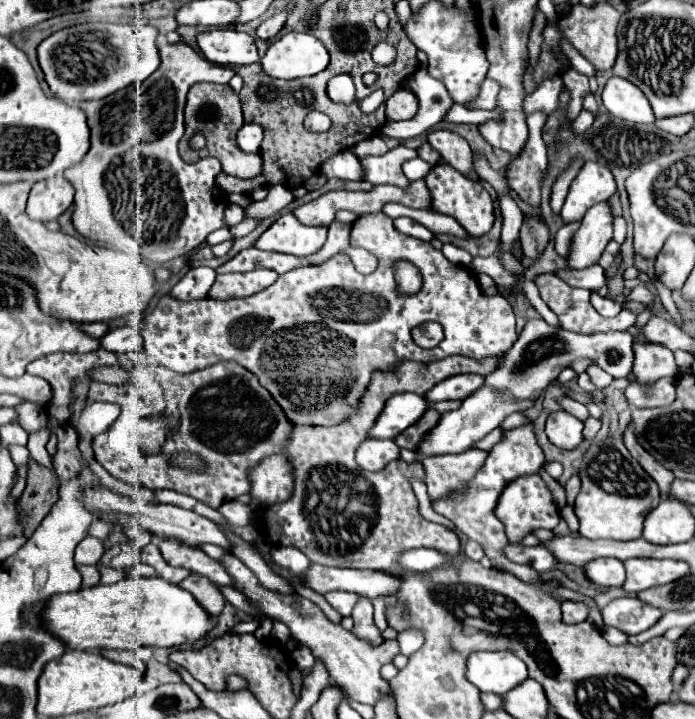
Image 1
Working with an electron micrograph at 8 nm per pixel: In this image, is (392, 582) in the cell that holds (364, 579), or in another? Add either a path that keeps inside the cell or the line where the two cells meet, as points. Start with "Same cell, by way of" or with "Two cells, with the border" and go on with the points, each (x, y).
Same cell, by way of (378, 582)

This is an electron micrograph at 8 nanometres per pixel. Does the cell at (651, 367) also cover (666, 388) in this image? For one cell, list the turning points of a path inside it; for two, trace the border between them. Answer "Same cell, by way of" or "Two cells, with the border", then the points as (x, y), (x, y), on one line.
Two cells, with the border (635, 381), (639, 382), (640, 384), (650, 385), (655, 384), (658, 380), (661, 380), (662, 378), (675, 377)

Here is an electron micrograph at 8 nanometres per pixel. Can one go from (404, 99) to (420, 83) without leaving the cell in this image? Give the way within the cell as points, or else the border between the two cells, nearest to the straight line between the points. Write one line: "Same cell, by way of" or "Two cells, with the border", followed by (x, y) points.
Two cells, with the border (387, 121), (411, 120), (418, 113), (418, 110), (420, 109), (420, 104), (418, 102), (417, 96), (412, 92), (408, 82)

